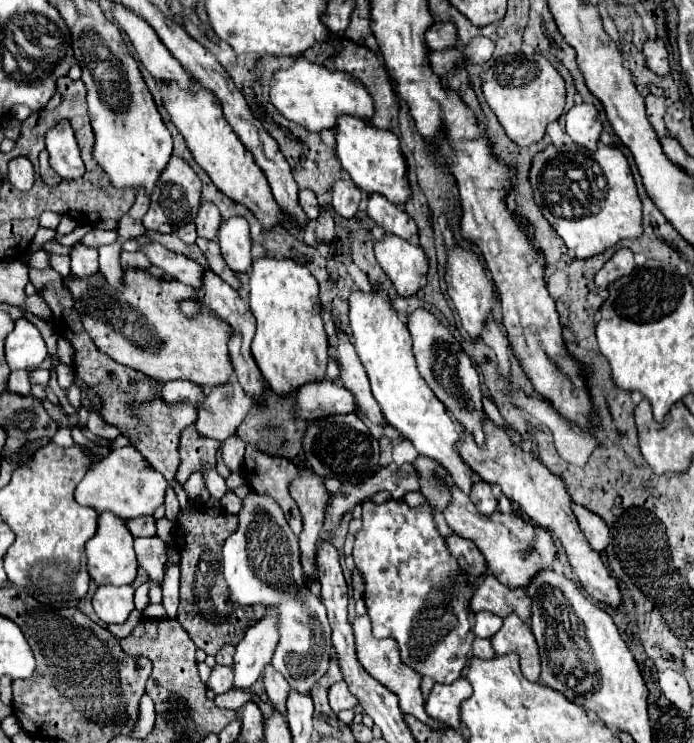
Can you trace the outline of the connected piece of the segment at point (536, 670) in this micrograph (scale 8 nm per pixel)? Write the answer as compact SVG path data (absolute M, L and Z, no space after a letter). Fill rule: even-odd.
M508 614L504 626L490 640L496 654L516 652L520 656L520 668L528 680L540 680L540 654L528 622L522 622L516 614Z

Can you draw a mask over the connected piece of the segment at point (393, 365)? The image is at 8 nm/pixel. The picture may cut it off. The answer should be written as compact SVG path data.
M374 284L370 292L352 290L350 298L350 330L352 344L356 354L366 368L372 394L382 408L382 414L390 426L394 426L402 438L410 440L418 454L436 460L448 474L448 478L458 486L460 492L470 496L472 492L472 470L462 462L462 456L456 450L460 432L450 420L442 402L426 386L422 376L416 370L412 356L412 338L406 324L400 320L398 312L392 306L392 300L382 284Z

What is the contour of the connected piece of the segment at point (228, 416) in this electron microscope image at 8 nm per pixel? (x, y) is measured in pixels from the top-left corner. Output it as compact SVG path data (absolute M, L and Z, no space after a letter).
M234 378L224 386L224 390L222 386L210 390L204 400L204 408L198 410L196 430L202 436L224 442L226 438L232 438L236 434L238 424L246 418L252 406L254 398L250 394L244 394L242 386Z

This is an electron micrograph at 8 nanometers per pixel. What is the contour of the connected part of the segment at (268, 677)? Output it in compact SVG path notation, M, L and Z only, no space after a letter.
M266 664L264 668L264 686L266 686L266 694L270 698L270 702L282 712L286 714L286 696L288 696L288 682L286 678L282 678L282 674L278 674L272 664Z

